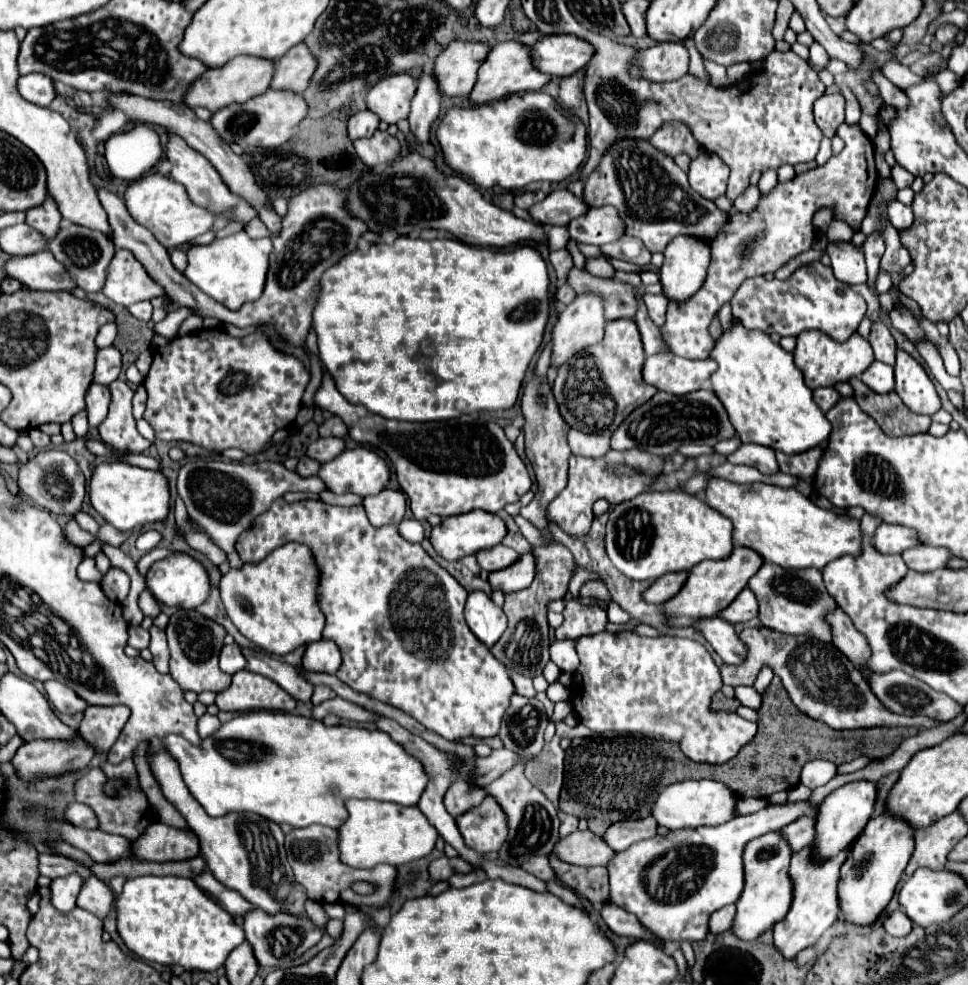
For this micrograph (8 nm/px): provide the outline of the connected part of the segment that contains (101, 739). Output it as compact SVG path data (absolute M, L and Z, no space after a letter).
M124 705L86 707L78 731L90 745L98 749L98 753L102 753L114 745L128 717L130 717L130 709Z

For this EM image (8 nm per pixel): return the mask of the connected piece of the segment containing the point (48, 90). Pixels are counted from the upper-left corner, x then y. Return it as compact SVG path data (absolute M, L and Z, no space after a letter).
M24 75L18 79L16 89L26 101L40 107L48 107L56 97L52 79L46 79L46 75Z

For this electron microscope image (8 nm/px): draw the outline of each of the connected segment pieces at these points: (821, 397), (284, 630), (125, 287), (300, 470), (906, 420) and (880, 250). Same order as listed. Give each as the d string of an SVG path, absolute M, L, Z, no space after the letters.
M824 387L824 389L818 389L814 391L814 401L820 405L820 409L826 413L830 411L838 401L840 401L840 393L832 387Z
M286 543L284 547L274 549L258 565L244 565L240 571L230 569L220 581L220 595L226 605L228 617L246 639L250 639L254 645L272 655L288 655L300 645L308 645L312 641L322 639L324 615L316 601L316 589L318 589L316 585L318 585L318 569L314 567L314 557L310 555L310 549L300 543Z
M116 251L114 259L108 265L106 285L102 293L124 307L150 301L154 297L162 295L162 287L158 287L150 275L146 275L146 269L138 259L134 259L128 251Z
M300 457L298 465L296 465L296 473L298 473L300 477L312 477L312 475L318 473L318 467L320 467L318 461L314 461L314 459L310 459L310 457Z
M850 379L850 385L854 387L856 403L862 407L862 411L876 419L876 423L888 437L916 435L928 431L932 423L930 417L912 413L894 391L886 395L876 395L864 383L860 383L860 379Z
M878 231L868 235L864 245L862 245L862 251L864 251L864 257L866 257L866 267L868 267L868 285L870 285L872 291L874 291L874 279L876 279L878 263L880 263L880 257L884 255L884 249L886 249L884 235L878 233Z

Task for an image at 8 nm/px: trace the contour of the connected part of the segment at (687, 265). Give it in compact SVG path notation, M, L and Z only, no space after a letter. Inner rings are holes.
M678 235L664 251L664 265L660 267L660 281L664 295L670 301L682 303L694 295L710 265L710 239L698 239L692 235Z

